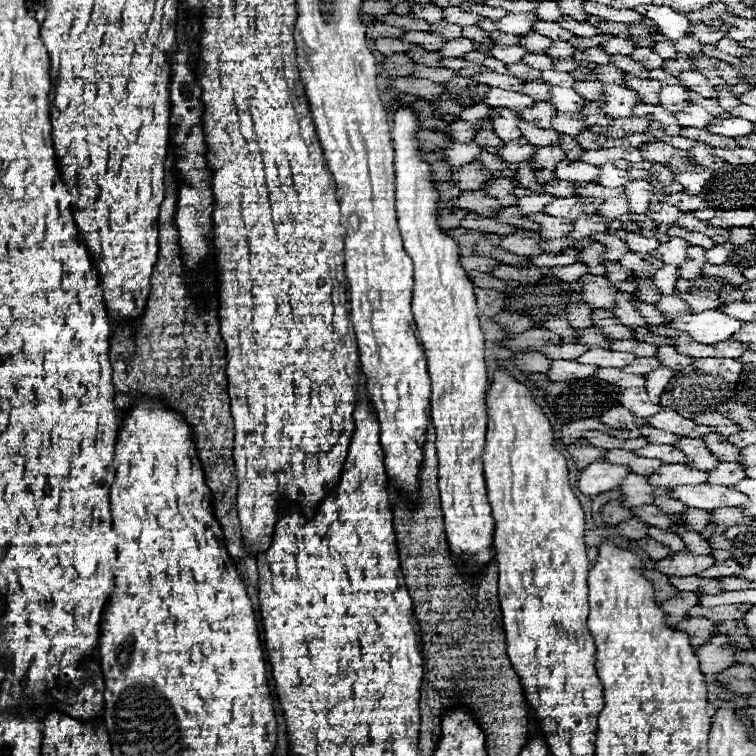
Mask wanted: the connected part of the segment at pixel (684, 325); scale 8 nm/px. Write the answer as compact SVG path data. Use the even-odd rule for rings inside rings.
M712 309L704 313L684 313L680 317L670 319L668 325L690 335L696 343L716 345L720 341L730 339L742 327L742 321L728 317L718 309Z

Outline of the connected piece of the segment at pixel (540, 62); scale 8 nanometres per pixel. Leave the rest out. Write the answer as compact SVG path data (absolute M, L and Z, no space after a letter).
M526 53L522 57L522 63L532 67L532 69L538 69L538 71L544 71L544 69L552 69L552 57L544 55L544 53Z

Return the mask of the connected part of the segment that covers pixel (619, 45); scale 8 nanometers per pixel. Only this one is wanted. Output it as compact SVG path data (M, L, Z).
M610 37L610 39L602 41L598 47L604 49L608 55L630 55L634 51L634 43L630 39L622 39L622 37Z

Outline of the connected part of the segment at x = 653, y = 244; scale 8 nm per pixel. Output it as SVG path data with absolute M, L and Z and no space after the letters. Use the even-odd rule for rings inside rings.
M618 229L616 237L620 237L628 245L628 249L634 253L652 253L660 245L654 237L644 237L640 233L628 233L624 229Z

